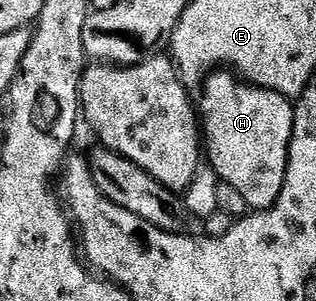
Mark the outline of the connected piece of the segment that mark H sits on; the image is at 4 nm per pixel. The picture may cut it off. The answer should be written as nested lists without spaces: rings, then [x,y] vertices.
[[[229,70],[210,72],[199,95],[208,167],[220,183],[235,186],[251,210],[272,208],[283,190],[289,165],[294,101],[278,92],[242,82]]]

